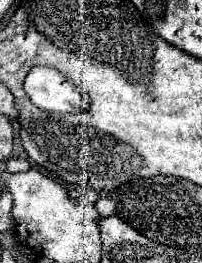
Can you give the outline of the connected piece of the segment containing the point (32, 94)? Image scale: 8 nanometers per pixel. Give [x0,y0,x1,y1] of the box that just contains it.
[23,65,89,113]

